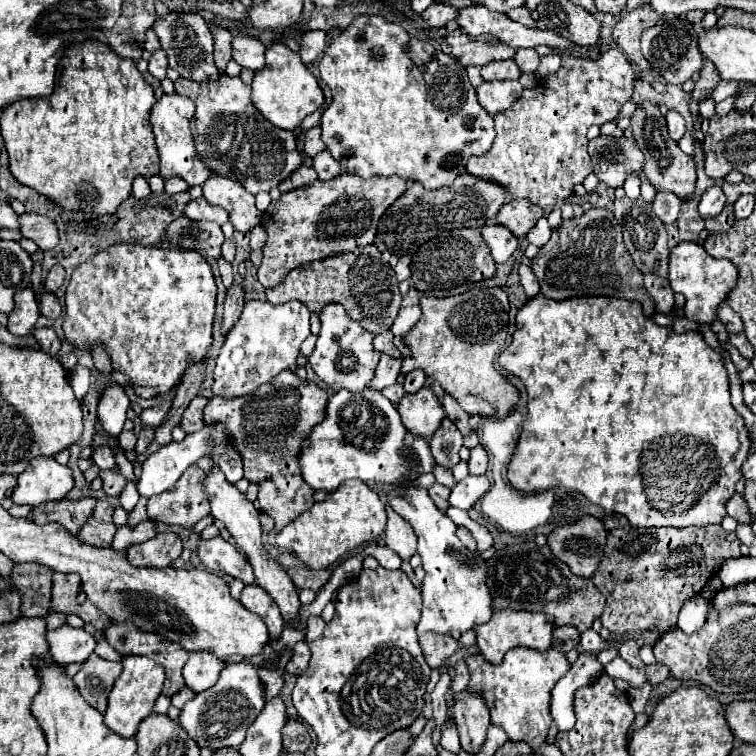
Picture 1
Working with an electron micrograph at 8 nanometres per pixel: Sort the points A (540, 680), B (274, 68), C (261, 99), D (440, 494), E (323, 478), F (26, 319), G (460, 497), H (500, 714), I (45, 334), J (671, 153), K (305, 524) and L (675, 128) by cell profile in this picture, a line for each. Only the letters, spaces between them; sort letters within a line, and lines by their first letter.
A H
B C
D
E
F
G
I
J
K
L

